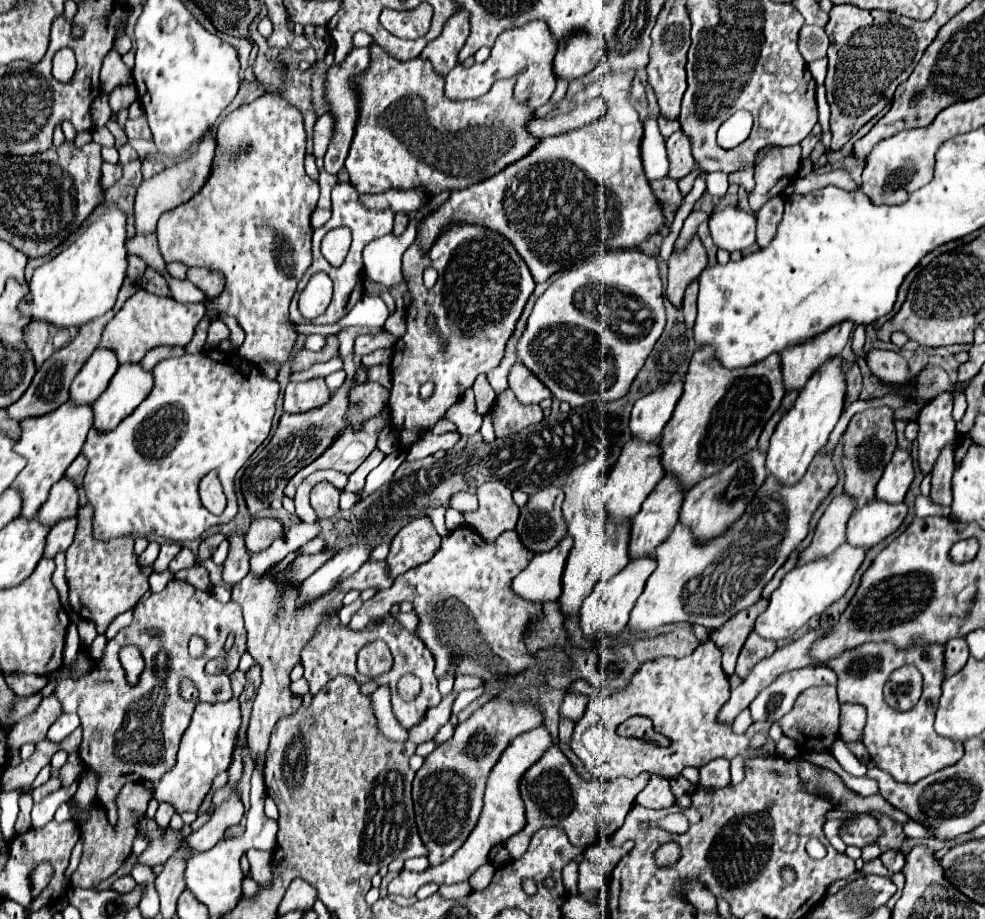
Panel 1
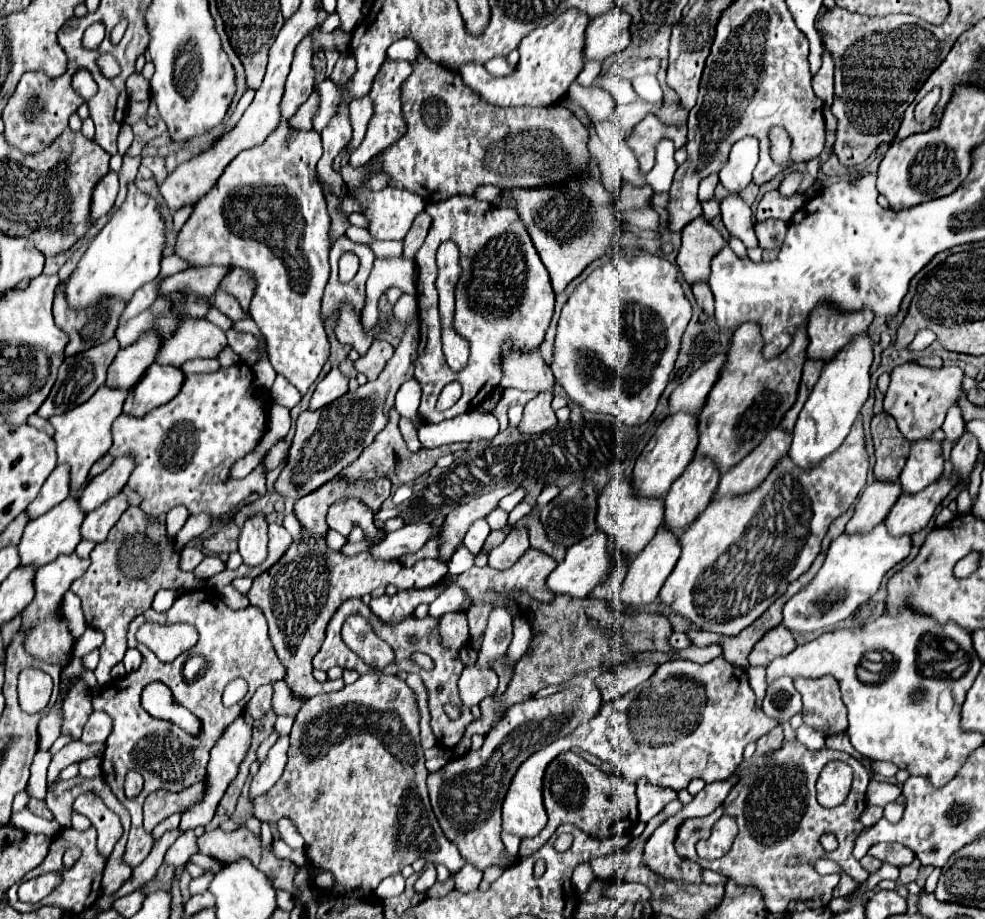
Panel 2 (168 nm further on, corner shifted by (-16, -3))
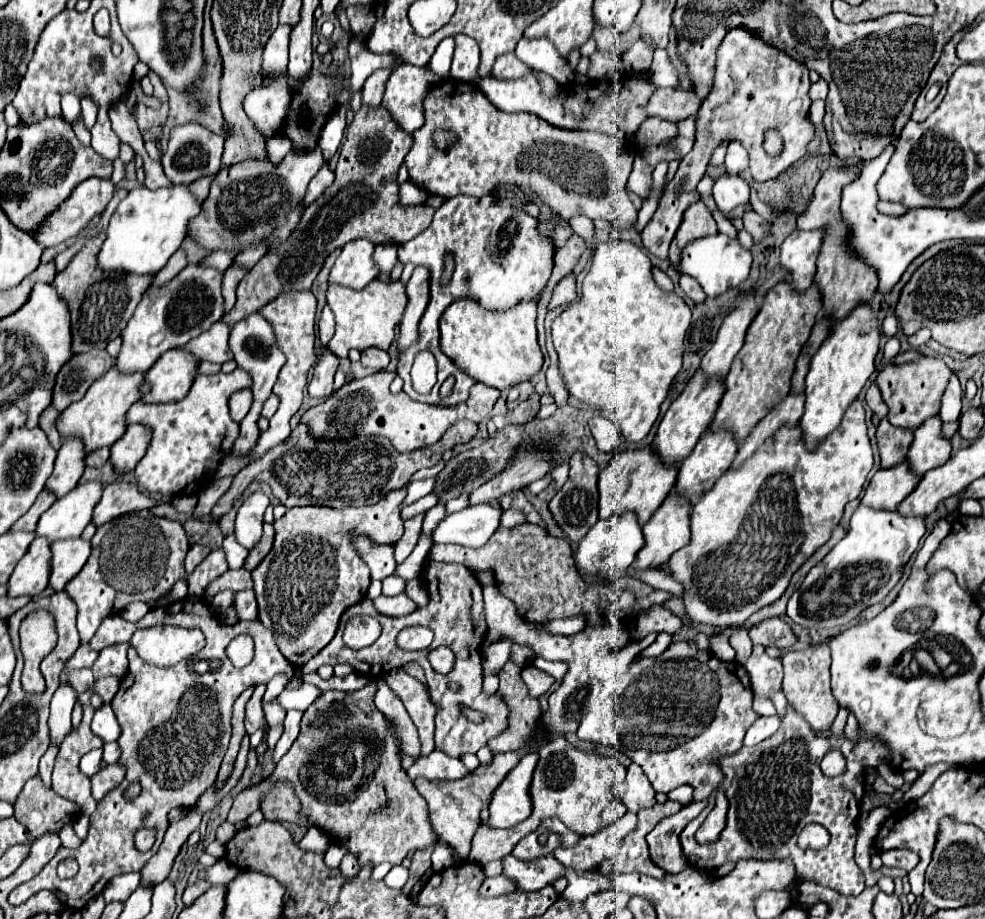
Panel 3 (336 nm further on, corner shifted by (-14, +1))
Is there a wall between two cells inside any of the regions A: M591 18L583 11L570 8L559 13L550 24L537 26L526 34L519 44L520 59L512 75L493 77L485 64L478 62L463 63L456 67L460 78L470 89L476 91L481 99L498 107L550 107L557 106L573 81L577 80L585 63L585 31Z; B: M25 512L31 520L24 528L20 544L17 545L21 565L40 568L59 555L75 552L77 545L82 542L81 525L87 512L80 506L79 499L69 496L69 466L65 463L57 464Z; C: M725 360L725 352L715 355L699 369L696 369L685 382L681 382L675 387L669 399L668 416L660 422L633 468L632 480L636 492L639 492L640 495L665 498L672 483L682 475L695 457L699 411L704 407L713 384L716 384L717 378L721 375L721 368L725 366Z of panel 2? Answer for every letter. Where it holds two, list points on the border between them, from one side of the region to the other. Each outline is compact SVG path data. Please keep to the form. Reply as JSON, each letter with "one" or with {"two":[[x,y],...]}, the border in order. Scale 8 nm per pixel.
{"A":"one","B":{"two":[[69,497],[64,498],[31,520]]},"C":{"two":[[698,412],[686,413],[680,410],[669,414]]}}

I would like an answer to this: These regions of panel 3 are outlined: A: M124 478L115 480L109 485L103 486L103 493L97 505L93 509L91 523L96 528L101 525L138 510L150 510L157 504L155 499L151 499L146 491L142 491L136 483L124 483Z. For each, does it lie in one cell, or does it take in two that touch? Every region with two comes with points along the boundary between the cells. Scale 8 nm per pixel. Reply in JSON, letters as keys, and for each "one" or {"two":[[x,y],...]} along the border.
{"A":"one"}

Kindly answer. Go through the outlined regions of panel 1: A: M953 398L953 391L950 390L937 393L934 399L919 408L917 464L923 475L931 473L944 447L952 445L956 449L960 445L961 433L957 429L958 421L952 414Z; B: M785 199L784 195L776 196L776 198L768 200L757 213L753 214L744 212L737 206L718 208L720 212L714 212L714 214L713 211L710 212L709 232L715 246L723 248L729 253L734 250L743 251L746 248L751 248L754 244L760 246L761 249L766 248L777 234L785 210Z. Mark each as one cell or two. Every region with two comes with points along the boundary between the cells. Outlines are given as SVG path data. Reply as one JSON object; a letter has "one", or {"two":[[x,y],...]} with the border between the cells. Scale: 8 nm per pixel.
{"A":"one","B":{"two":[[755,213],[755,228],[756,243]]}}

